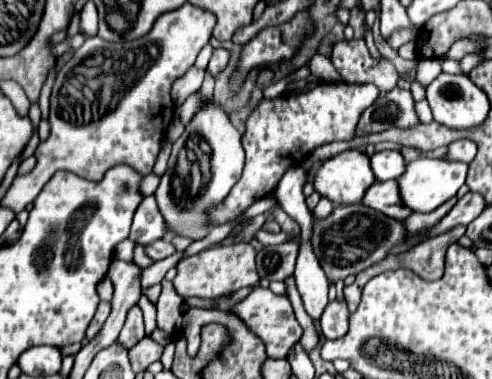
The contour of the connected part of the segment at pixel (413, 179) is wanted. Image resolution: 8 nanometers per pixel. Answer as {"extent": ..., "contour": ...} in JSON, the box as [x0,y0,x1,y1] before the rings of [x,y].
{"extent":[397,157,467,213],"contour":[[[419,157],[411,163],[407,163],[405,173],[401,179],[397,179],[401,201],[415,213],[429,213],[435,211],[439,205],[449,201],[457,195],[459,187],[465,183],[467,177],[467,165],[461,161],[443,161],[443,159],[427,159]]]}

